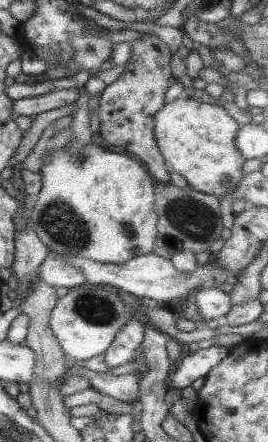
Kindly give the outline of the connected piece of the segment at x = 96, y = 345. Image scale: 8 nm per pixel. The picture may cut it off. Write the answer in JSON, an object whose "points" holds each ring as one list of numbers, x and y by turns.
{"points":[[88,282,69,289,68,293,57,300,50,317,50,328,65,355,76,361,85,361,106,353,113,338,133,318,126,310,126,303,117,293,106,290,103,285]]}

